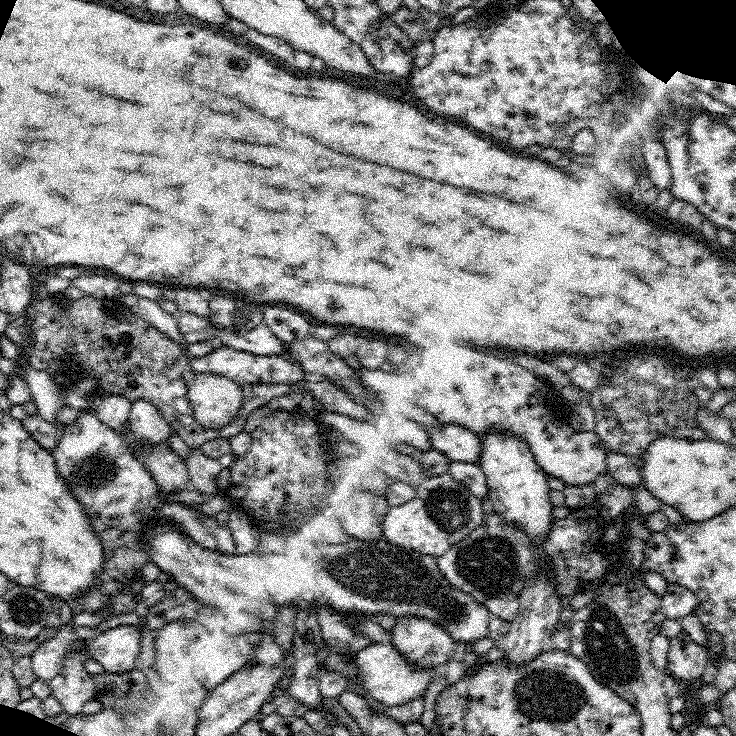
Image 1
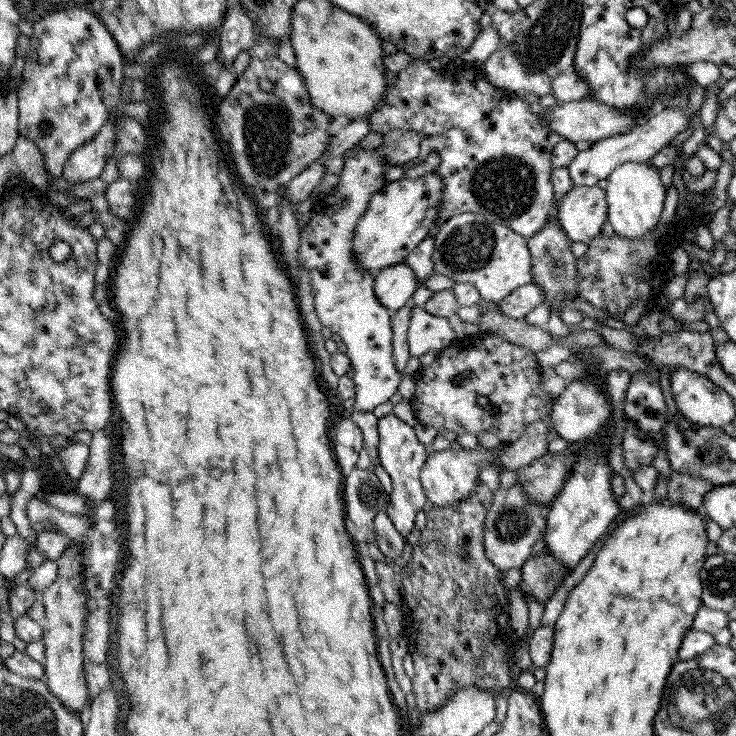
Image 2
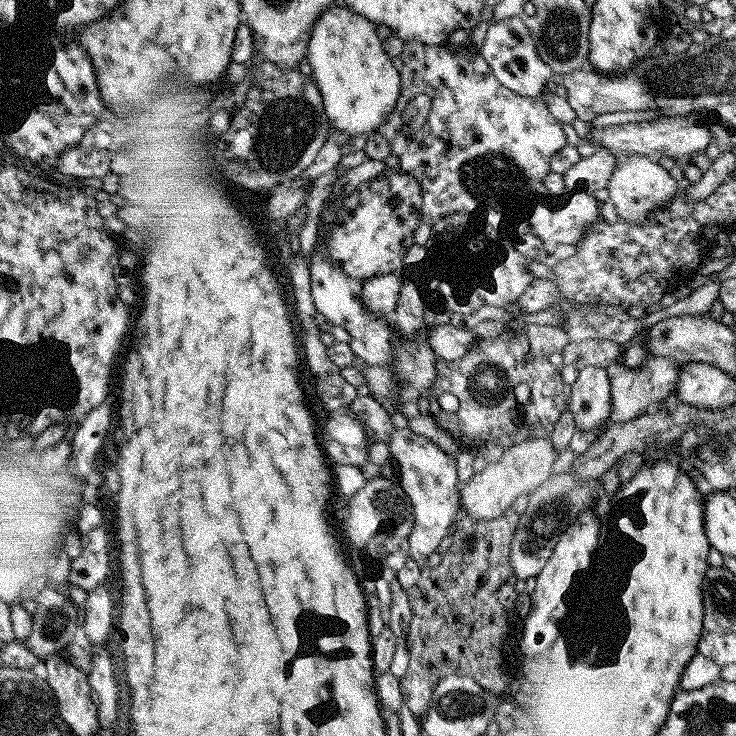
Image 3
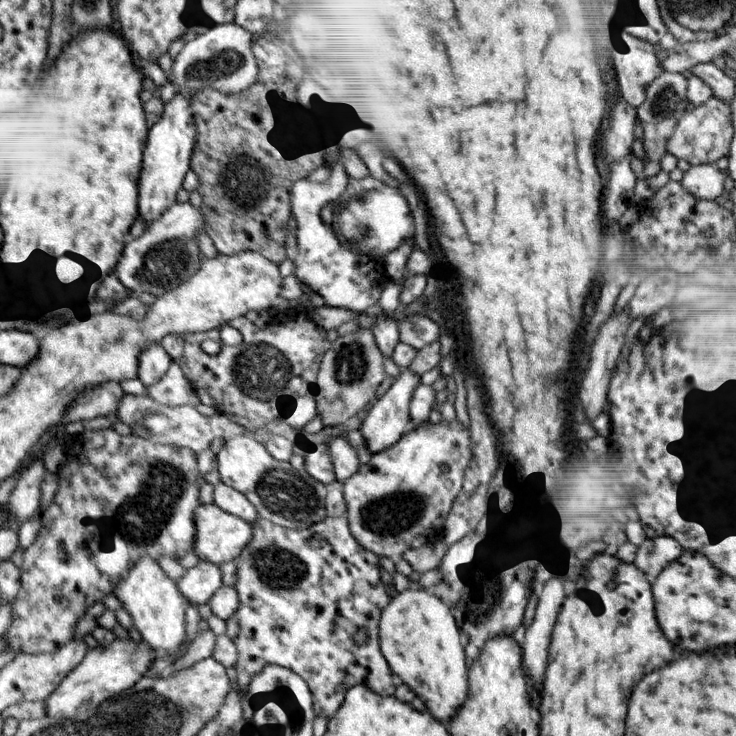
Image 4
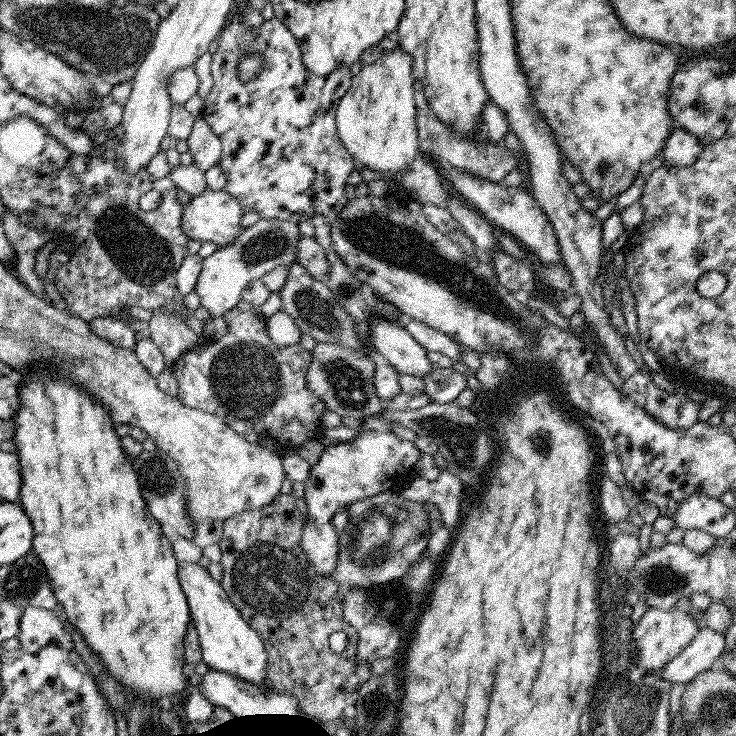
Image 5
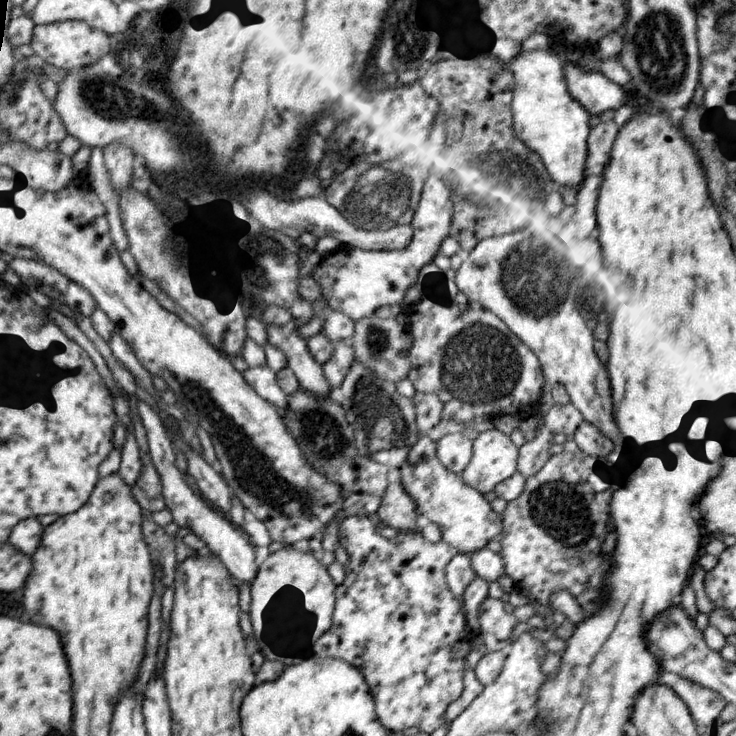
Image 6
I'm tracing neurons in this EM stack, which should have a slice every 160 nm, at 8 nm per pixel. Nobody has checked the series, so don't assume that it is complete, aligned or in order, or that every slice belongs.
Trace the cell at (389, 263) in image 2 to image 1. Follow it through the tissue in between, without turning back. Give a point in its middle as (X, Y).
(518, 490)

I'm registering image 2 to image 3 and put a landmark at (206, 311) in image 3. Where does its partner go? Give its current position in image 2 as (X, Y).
(204, 331)

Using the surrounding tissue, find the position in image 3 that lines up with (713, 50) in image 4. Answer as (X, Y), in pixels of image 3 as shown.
(2, 661)

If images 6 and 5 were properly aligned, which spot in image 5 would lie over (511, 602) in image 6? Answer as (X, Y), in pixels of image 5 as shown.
(179, 154)

